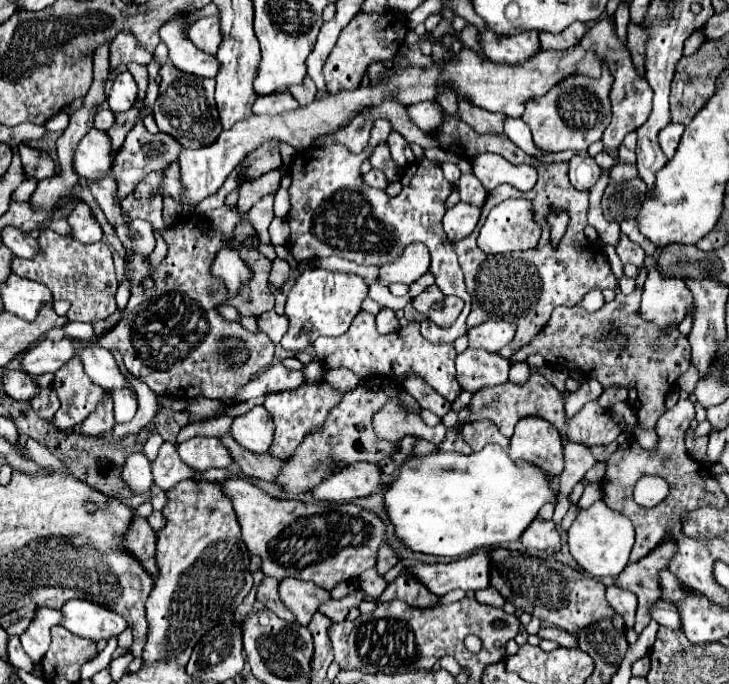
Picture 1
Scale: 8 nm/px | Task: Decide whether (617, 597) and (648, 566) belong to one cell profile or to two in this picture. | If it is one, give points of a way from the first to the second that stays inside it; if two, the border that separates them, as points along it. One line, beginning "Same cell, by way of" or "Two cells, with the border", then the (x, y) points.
Two cells, with the border (615, 584), (617, 585), (617, 587), (620, 587), (621, 589), (627, 590), (628, 592), (633, 592), (638, 597), (636, 621), (633, 628)

